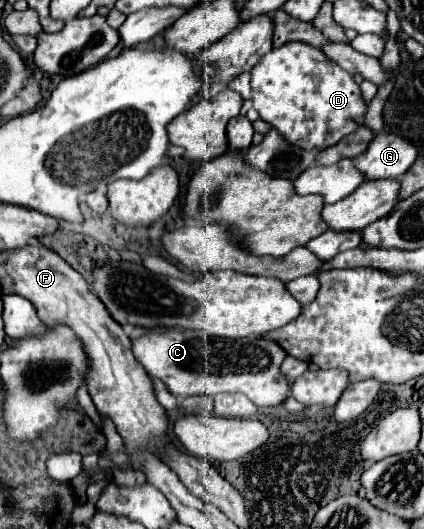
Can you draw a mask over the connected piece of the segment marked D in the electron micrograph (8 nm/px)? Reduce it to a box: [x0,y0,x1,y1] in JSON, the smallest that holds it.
[250,43,366,149]

